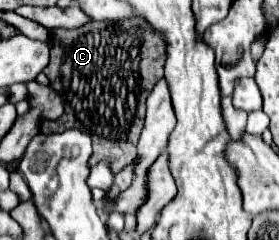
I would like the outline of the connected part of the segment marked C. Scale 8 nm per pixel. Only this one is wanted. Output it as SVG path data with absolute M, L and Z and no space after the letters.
M130 17L118 23L90 21L86 23L86 27L78 27L74 31L54 29L52 47L50 47L50 63L46 65L44 73L50 79L50 87L64 101L64 115L56 121L42 119L40 131L44 135L62 133L64 129L86 131L92 139L92 149L94 149L90 157L90 165L96 165L98 161L108 159L112 161L114 173L122 171L138 155L136 145L142 131L142 123L144 123L146 97L156 85L156 81L164 77L164 63L166 63L166 41L162 39L162 35L158 35L158 31L150 27L150 23L146 23L146 19Z

